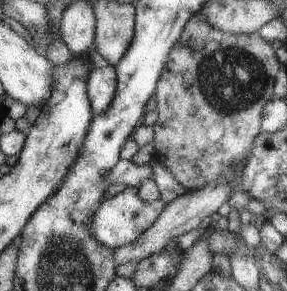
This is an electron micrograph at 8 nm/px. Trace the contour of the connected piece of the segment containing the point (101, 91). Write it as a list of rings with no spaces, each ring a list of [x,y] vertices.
[[[115,66],[93,69],[88,79],[88,96],[92,102],[93,115],[107,111],[116,97],[119,85],[119,74]]]

